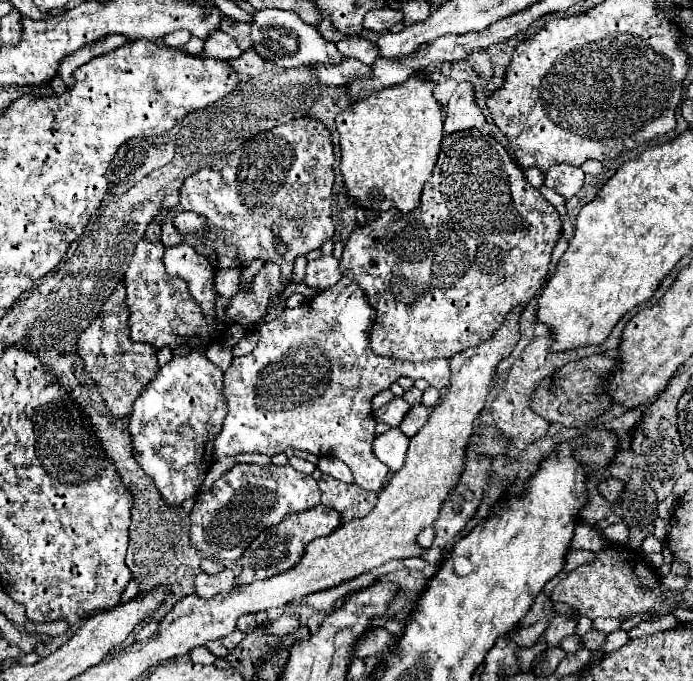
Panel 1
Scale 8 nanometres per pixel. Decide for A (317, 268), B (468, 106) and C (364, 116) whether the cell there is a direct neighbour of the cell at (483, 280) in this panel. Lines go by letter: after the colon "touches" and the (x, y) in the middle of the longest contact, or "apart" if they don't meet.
A: touches (339, 268)
B: touches (462, 131)
C: touches (421, 190)

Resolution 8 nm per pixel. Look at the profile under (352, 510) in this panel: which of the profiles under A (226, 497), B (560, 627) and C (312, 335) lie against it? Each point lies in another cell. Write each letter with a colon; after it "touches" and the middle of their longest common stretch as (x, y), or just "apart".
A: touches (320, 491)
B: apart
C: touches (364, 488)

